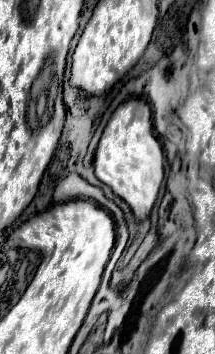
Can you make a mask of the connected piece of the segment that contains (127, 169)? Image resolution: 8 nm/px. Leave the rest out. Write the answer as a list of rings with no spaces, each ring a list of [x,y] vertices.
[[[129,98],[117,106],[111,114],[93,160],[95,176],[107,184],[121,200],[125,200],[137,220],[145,220],[157,200],[165,170],[163,170],[163,148],[153,136],[151,108],[139,98]]]

